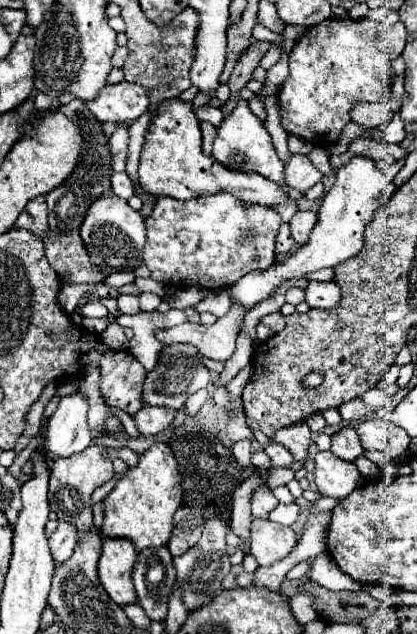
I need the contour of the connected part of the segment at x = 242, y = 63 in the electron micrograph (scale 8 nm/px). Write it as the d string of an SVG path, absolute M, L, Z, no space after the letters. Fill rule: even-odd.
M257 42L257 44L253 44L253 46L237 60L235 70L233 70L229 82L227 82L229 88L231 88L231 98L221 106L223 118L227 118L227 116L235 110L237 102L241 100L241 90L243 90L243 88L247 86L247 82L251 80L253 70L259 66L259 62L261 62L261 58L265 56L267 50L269 50L269 42Z

